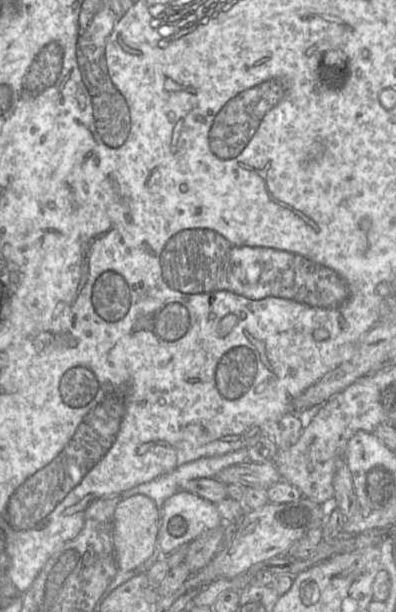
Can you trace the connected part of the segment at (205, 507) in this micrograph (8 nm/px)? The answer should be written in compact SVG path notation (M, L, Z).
M178 491L168 498L160 511L158 544L163 555L168 555L179 546L191 543L207 530L224 526L216 504L188 491Z

